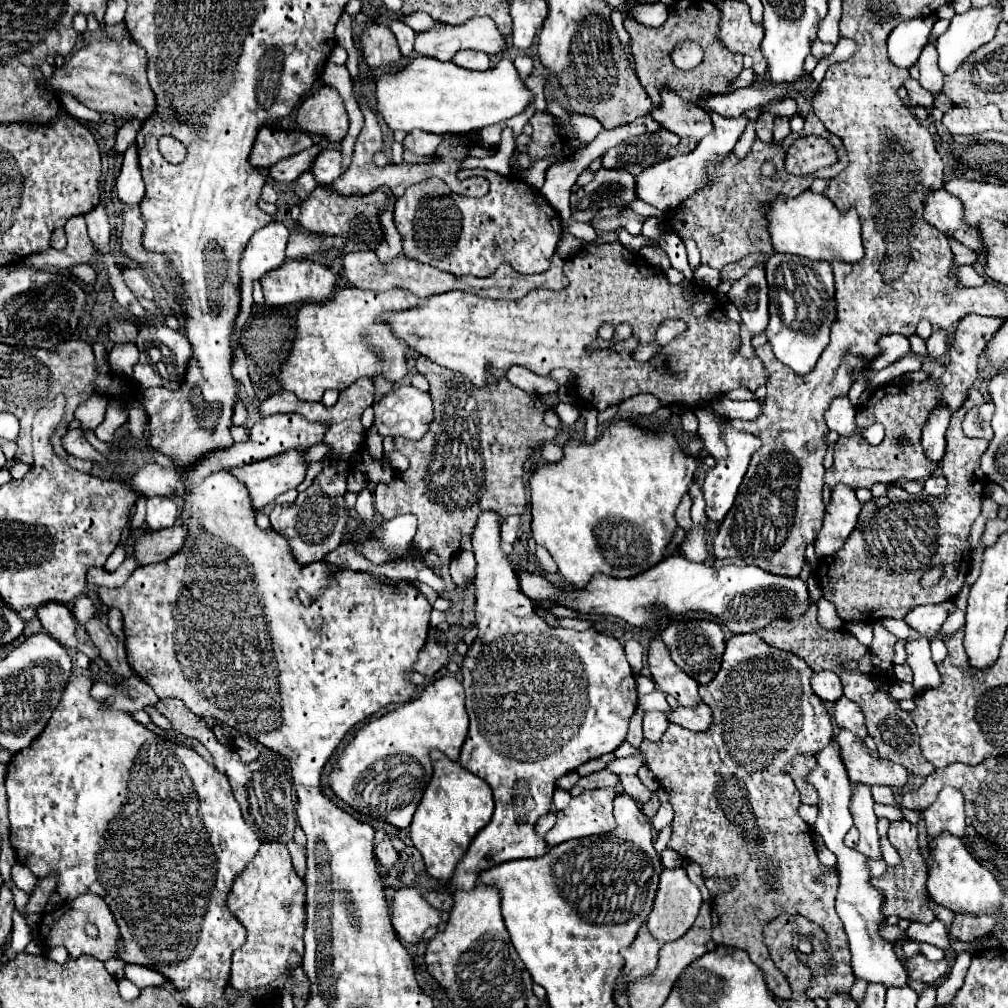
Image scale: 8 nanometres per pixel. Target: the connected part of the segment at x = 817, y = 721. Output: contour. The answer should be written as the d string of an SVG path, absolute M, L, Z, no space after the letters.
M745 633L741 637L731 637L727 641L727 647L725 647L725 653L723 653L723 661L721 661L721 669L719 673L715 675L715 679L709 683L709 685L699 685L699 695L703 697L703 703L707 703L711 709L713 709L713 723L707 731L703 733L695 733L689 731L681 726L670 724L665 732L665 735L661 737L661 741L653 743L653 741L647 741L643 739L641 743L641 751L645 753L647 757L647 763L651 767L651 771L655 773L655 777L659 779L661 787L669 793L669 803L673 805L673 811L675 811L675 817L673 817L673 835L671 835L671 841L669 841L669 849L677 851L683 859L691 859L695 863L701 865L701 877L707 879L707 877L723 877L723 875L737 875L737 885L729 891L729 893L723 893L719 897L715 897L713 901L713 911L717 915L717 921L715 921L715 929L719 931L721 935L721 945L725 947L739 947L743 951L749 953L749 957L761 965L763 973L765 973L765 979L767 979L767 985L769 989L773 989L773 993L779 997L779 999L791 999L791 987L789 987L789 981L787 977L777 969L777 965L771 961L769 957L769 951L767 951L767 945L765 945L765 939L763 939L763 927L773 921L775 917L783 915L783 913L789 913L789 915L803 915L805 919L817 923L827 935L829 935L829 951L831 955L837 959L837 973L833 973L833 981L825 979L825 977L819 977L819 979L813 979L811 983L811 989L807 991L809 993L809 999L817 999L817 997L823 997L823 999L829 999L829 989L831 993L849 993L855 977L853 977L853 971L851 971L851 963L849 963L849 945L847 945L847 937L845 937L845 931L843 931L843 925L841 925L841 919L837 917L835 913L835 895L837 895L837 871L835 867L825 867L819 863L817 859L817 851L815 851L815 845L813 845L813 839L811 839L811 827L799 817L799 805L801 805L801 797L797 793L797 787L793 783L793 779L789 777L789 773L785 773L785 765L795 757L795 755L815 755L819 753L821 749L825 749L825 745L829 745L829 741L833 739L833 725L831 725L831 717L829 713L825 711L823 707L823 701L813 693L811 685L809 685L809 679L813 677L813 671L811 667L797 659L793 653L789 651L781 651L781 649L775 649L773 645L765 643L757 633Z

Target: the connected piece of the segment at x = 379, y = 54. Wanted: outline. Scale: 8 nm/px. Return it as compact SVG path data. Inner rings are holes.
M371 25L369 29L365 29L365 33L361 35L361 45L363 59L371 69L389 67L403 57L395 35L383 25Z

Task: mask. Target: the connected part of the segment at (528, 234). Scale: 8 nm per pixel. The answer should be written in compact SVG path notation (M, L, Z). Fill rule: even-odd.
M461 169L457 177L485 175L491 189L485 197L473 199L453 193L441 179L425 179L411 185L395 201L395 227L403 239L403 253L409 259L463 277L489 277L501 263L511 261L519 273L543 273L561 239L561 219L547 199L513 175L499 175L487 169Z

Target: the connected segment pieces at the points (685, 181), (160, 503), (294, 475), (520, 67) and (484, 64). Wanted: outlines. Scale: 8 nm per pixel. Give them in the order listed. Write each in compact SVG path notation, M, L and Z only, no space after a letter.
M711 113L713 123L715 123L715 131L709 133L709 137L703 137L699 141L699 145L689 153L689 155L677 155L671 157L667 161L661 161L649 169L645 169L645 173L641 173L641 177L637 177L637 193L639 199L661 209L661 211L669 211L679 207L685 199L693 197L695 193L713 187L715 179L709 171L709 165L721 165L721 161L717 161L717 157L725 157L727 153L731 153L733 145L737 143L739 135L743 133L743 129L747 127L749 119L745 115L735 117L735 119L727 119L727 117L717 117L715 113Z
M149 497L145 521L153 531L173 527L177 521L177 505L167 497Z
M285 453L285 457L269 457L269 461L255 461L253 465L245 465L245 467L237 467L231 469L231 473L245 483L247 491L249 491L249 499L251 499L251 507L255 511L261 511L265 505L269 505L277 495L295 489L303 477L305 477L305 469L307 463L303 461L303 453Z
M519 55L513 63L515 63L515 67L523 79L527 79L533 73L533 59L529 55Z
M475 49L461 50L455 57L453 63L465 69L475 69L475 71L485 71L489 69L489 55L475 51Z

